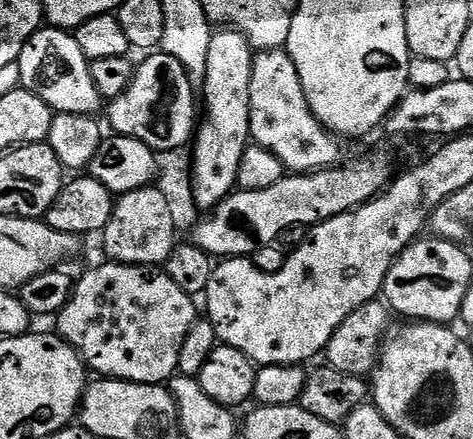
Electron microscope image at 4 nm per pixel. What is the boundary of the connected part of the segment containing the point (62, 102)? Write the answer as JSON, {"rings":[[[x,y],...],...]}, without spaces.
{"rings":[[[43,26],[32,34],[32,38],[20,50],[18,63],[20,66],[20,85],[27,88],[36,98],[44,98],[55,113],[82,114],[94,116],[97,108],[104,104],[100,90],[96,90],[96,82],[92,82],[90,61],[84,50],[80,50],[80,42],[67,29]]]}

